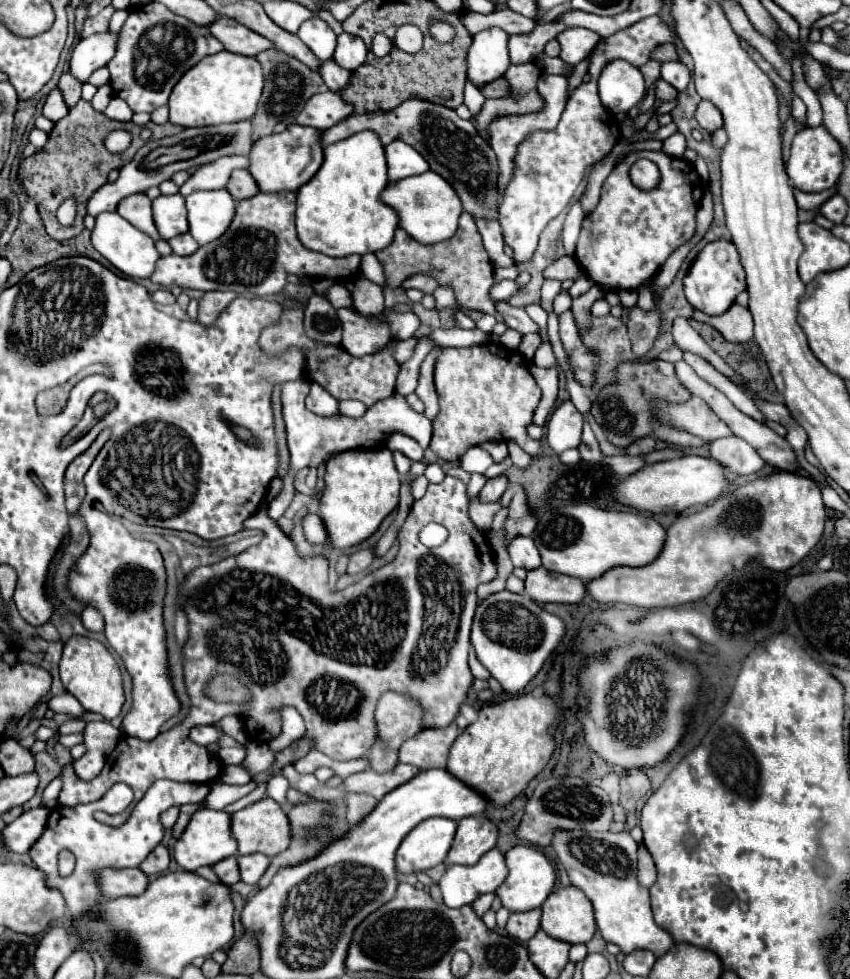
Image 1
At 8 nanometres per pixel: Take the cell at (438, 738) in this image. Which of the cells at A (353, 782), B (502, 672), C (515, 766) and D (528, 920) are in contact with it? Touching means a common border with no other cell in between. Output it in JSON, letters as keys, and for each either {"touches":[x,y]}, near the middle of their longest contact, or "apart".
{"A":{"touches":[409,764]},"B":"apart","C":{"touches":[450,749]},"D":"apart"}

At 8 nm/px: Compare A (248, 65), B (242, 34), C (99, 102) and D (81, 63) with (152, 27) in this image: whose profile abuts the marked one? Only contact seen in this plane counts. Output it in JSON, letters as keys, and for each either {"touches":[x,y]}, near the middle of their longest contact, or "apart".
{"A":{"touches":[188,69]},"B":{"touches":[216,37]},"C":{"touches":[111,89]},"D":{"touches":[115,49]}}

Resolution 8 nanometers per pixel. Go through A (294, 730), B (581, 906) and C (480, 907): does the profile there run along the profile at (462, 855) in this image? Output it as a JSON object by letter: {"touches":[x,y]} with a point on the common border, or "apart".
{"A":"apart","B":"apart","C":"apart"}

